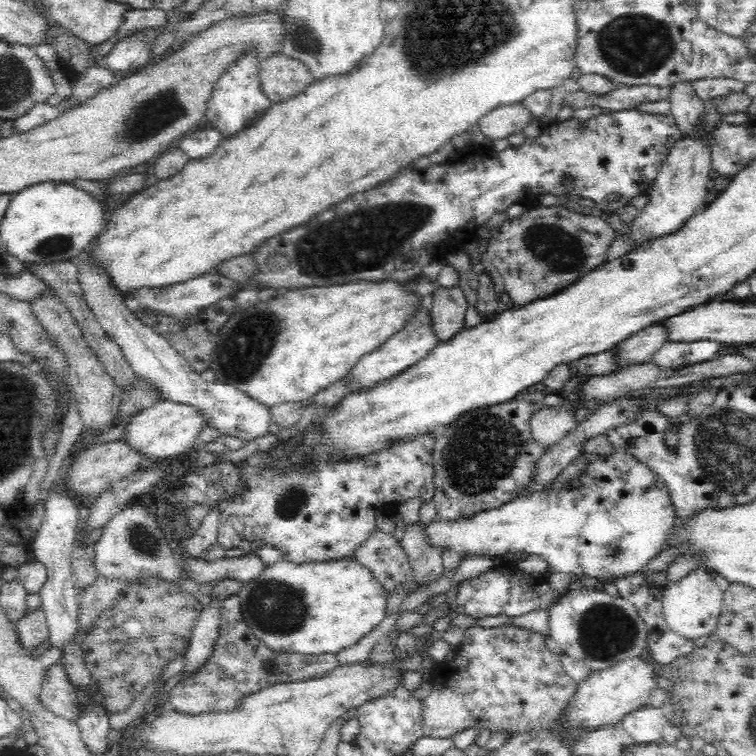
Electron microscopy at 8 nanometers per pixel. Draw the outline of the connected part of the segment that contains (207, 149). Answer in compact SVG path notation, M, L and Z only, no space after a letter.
M195 128L177 141L176 145L189 159L199 159L214 152L225 138L220 130Z

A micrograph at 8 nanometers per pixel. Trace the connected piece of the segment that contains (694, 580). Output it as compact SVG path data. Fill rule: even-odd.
M700 568L692 570L679 582L668 583L663 594L663 615L668 628L692 641L714 634L722 610L723 594L718 582Z

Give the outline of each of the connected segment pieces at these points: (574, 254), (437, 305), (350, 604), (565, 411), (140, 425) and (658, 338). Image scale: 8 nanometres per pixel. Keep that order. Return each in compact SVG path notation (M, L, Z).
M562 204L526 209L514 218L507 218L490 230L490 234L486 253L503 278L505 296L510 297L510 304L515 307L554 295L604 264L608 248L616 237L609 223L599 216L584 216Z
M436 287L429 304L430 327L438 343L451 340L466 328L467 300L459 287Z
M279 558L272 566L266 566L258 578L244 582L238 594L242 616L251 632L262 639L274 651L290 651L302 654L336 654L372 632L388 612L388 591L368 567L358 559L344 558L324 562L294 564Z
M543 406L529 420L534 443L548 448L557 444L578 426L574 414L568 406Z
M160 400L151 407L138 411L128 423L122 439L138 447L144 455L145 463L156 463L170 456L182 454L194 445L200 432L209 426L209 420L200 407L188 403Z
M654 324L622 340L613 349L614 354L610 354L614 357L616 371L649 363L664 343L666 343L666 331L660 324Z

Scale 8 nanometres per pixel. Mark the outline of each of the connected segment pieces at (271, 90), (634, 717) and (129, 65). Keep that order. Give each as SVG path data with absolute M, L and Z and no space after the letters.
M282 53L260 61L262 91L272 103L284 102L302 94L314 80L306 65Z
M642 706L636 712L626 714L621 720L624 730L634 739L635 744L650 744L662 739L667 718L660 707Z
M136 32L134 36L126 36L126 38L116 42L106 57L106 64L112 72L136 70L140 66L151 63L149 49L151 43L141 40L139 38L140 33Z

